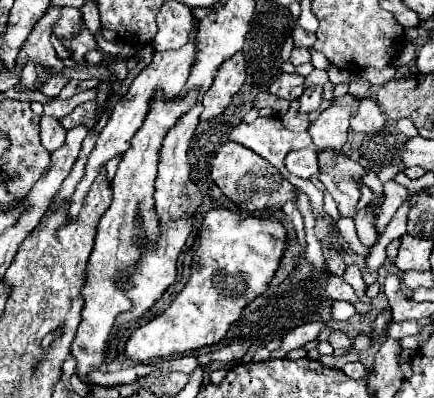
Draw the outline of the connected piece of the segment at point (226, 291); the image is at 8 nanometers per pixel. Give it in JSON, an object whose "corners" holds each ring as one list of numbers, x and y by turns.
{"corners":[[225,208,207,212,199,228,199,246,193,254,189,282,161,316,139,326,129,336,125,346,127,358,151,362,219,342,241,310,267,290,285,250,287,230,273,216,241,216]]}

